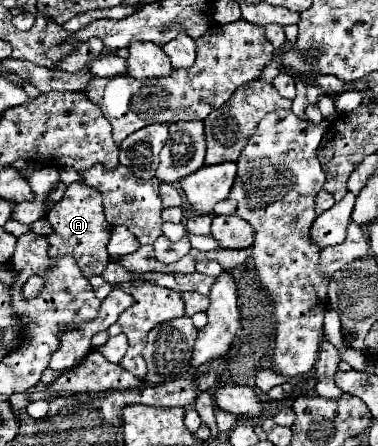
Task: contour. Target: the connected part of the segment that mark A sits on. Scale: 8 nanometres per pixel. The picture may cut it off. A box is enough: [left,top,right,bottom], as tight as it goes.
[46,182,112,278]

